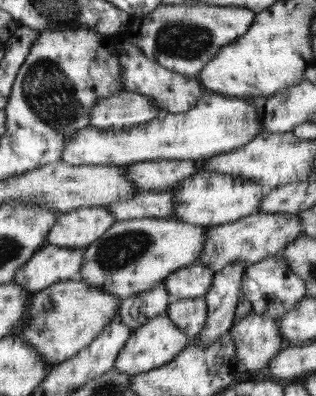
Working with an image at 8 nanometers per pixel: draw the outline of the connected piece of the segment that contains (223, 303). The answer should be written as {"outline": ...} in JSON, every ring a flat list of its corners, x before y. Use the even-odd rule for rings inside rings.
{"outline":[[237,261,214,273,213,284,203,297,207,304,208,317,205,328,198,336,188,339,188,342,208,345,230,330,239,300,237,294,242,288,242,277,247,267]]}

